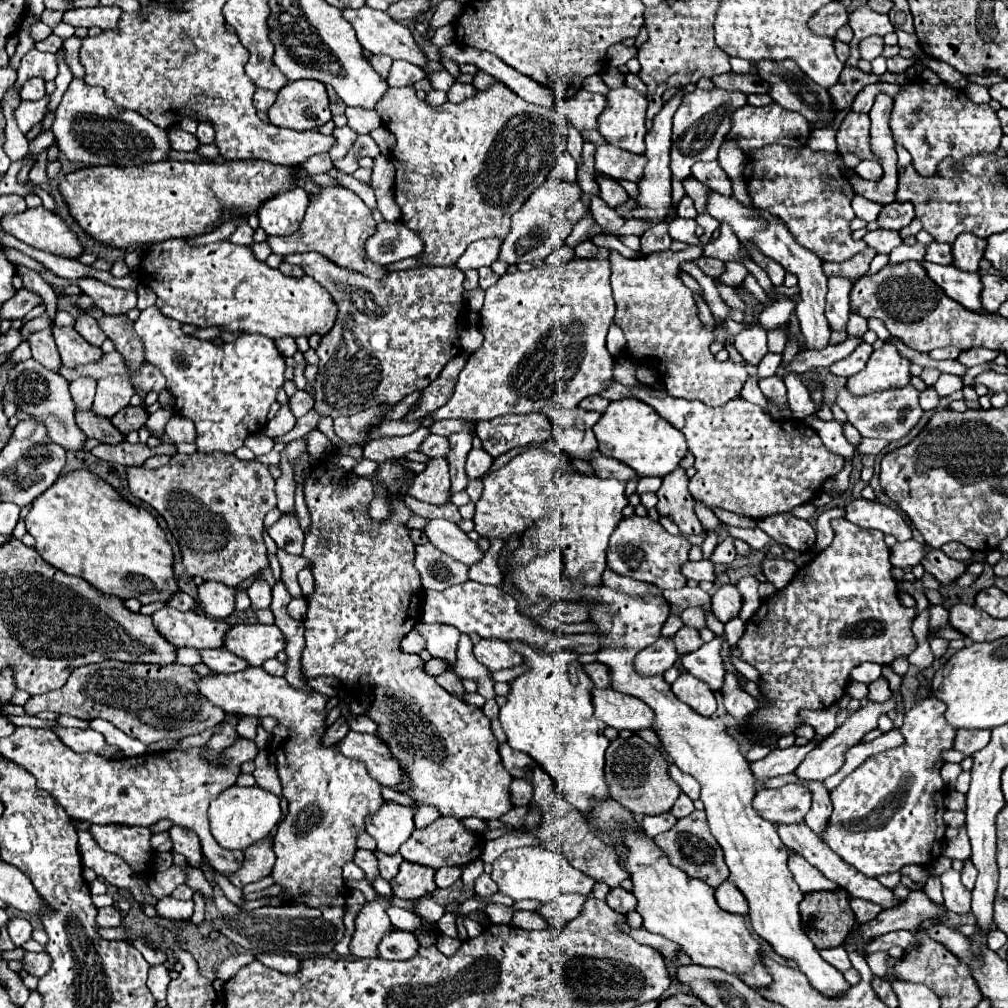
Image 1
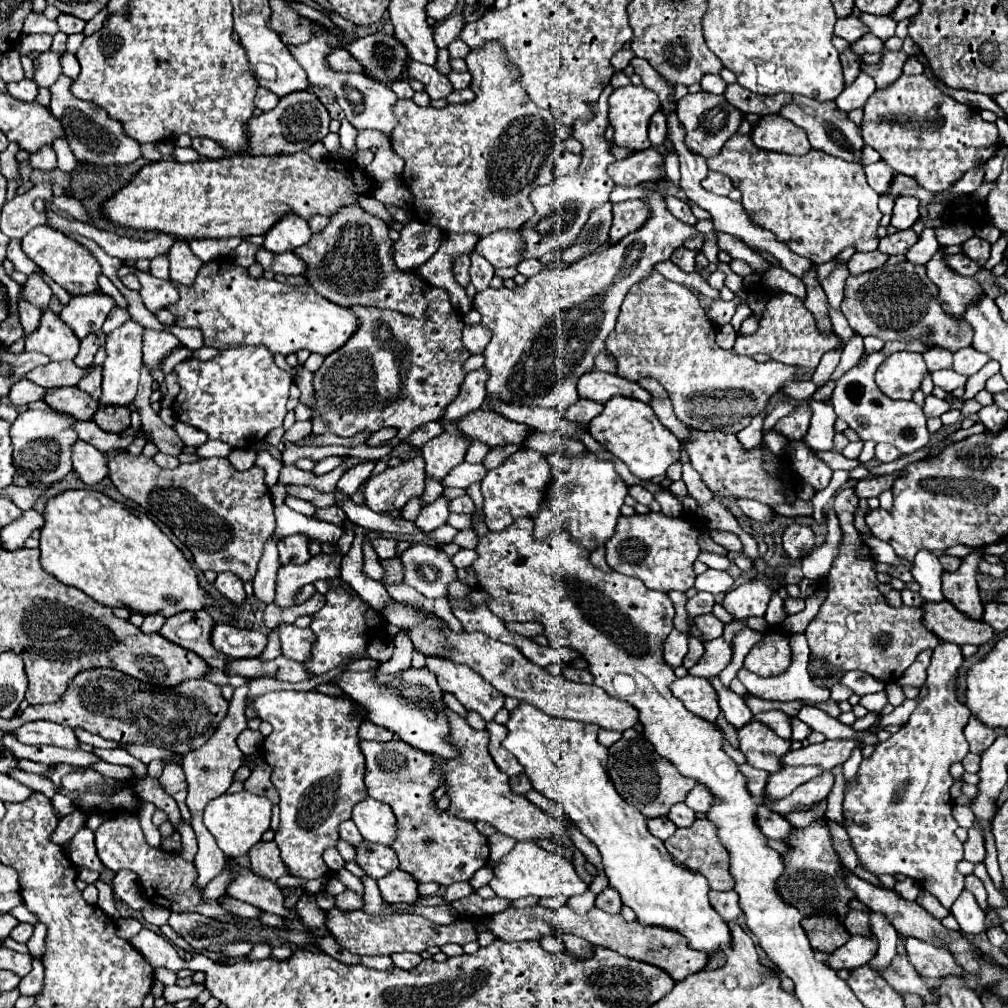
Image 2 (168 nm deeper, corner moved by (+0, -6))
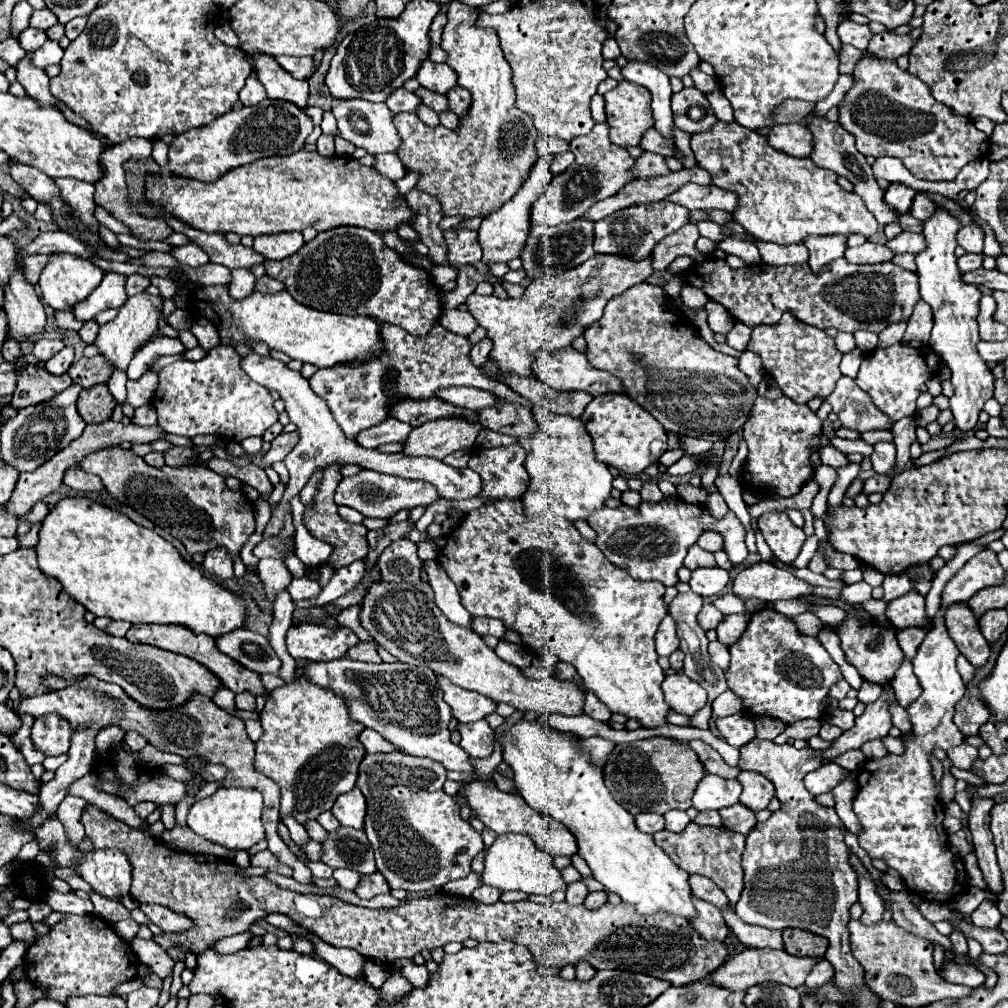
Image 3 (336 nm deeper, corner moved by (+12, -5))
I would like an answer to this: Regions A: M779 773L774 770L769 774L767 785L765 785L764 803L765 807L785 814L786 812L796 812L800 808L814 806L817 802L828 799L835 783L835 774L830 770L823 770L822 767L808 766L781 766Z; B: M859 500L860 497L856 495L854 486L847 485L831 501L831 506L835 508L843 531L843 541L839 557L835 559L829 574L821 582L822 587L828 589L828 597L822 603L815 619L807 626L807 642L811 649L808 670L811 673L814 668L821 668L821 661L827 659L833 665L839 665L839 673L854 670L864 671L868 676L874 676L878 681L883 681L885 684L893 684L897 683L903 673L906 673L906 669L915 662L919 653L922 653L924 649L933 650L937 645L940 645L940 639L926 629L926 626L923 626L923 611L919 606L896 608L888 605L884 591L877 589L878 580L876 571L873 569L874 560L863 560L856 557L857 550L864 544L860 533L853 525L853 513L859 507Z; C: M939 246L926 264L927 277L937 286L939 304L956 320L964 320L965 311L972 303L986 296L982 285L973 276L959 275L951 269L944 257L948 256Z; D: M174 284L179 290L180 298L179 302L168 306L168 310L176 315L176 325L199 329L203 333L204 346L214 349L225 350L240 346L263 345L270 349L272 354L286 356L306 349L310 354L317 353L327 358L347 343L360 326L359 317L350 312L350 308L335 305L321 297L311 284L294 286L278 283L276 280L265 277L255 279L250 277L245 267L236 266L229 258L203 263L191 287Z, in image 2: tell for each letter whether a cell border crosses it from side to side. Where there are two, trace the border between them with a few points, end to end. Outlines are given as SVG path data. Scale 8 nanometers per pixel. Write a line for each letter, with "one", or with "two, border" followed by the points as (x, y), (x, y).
A: two, border (823, 770), (820, 774), (799, 784), (783, 798), (764, 800)
B: one
C: one
D: one

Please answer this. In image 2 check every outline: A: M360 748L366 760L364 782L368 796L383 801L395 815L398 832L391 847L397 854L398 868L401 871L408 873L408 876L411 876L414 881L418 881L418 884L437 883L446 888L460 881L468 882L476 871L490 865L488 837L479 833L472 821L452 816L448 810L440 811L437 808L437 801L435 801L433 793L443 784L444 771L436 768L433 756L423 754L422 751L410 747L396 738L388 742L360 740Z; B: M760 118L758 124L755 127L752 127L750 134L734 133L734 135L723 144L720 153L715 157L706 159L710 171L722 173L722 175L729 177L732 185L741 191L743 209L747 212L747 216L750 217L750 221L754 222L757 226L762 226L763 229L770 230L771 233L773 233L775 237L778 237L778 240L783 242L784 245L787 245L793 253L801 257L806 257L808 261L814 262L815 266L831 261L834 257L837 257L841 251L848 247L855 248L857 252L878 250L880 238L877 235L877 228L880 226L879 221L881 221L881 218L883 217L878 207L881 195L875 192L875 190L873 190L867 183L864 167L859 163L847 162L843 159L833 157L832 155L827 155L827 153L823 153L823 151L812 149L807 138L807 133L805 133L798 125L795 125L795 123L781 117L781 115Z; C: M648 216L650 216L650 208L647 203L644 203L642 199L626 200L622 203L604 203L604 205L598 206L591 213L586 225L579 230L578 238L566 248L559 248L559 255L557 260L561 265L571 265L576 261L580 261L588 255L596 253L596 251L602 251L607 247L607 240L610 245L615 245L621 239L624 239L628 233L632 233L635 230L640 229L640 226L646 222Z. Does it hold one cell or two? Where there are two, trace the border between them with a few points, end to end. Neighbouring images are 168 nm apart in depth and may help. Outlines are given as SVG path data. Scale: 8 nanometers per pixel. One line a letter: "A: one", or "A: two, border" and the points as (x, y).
A: one
B: two, border (750, 134), (750, 138), (758, 146), (766, 150), (800, 155), (812, 149)
C: two, border (612, 204), (611, 222), (608, 240)

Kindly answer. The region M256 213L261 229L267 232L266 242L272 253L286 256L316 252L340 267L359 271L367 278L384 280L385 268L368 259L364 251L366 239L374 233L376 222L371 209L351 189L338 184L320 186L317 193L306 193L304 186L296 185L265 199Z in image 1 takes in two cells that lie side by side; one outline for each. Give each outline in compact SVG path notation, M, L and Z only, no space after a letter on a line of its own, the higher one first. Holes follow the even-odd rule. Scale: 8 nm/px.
M340 184L320 186L317 193L308 193L307 210L298 231L288 236L267 236L266 242L271 247L272 253L278 253L278 255L316 252L325 255L340 267L359 271L367 278L384 280L385 268L368 259L364 251L366 239L374 233L375 224L371 209L351 189L346 189Z
M296 185L265 199L256 213L261 229L267 232L267 236L288 236L298 231L307 206L308 193L304 186Z

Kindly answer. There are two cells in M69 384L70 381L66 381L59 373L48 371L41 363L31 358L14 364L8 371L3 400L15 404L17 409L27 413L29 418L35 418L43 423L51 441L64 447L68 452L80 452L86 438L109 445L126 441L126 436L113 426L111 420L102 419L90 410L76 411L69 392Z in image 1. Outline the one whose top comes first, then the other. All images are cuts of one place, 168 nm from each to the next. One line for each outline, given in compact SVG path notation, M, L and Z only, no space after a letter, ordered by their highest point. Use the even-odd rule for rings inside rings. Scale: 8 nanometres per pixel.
M28 359L14 364L8 371L3 400L13 403L19 411L27 413L29 418L35 418L46 428L51 441L64 447L66 451L80 452L86 441L85 434L77 426L75 405L69 392L70 381L53 371L48 371L38 361Z
M75 410L77 426L85 434L86 438L96 439L104 444L115 445L126 441L125 435L120 433L111 420L102 419L101 416L94 415L90 410Z

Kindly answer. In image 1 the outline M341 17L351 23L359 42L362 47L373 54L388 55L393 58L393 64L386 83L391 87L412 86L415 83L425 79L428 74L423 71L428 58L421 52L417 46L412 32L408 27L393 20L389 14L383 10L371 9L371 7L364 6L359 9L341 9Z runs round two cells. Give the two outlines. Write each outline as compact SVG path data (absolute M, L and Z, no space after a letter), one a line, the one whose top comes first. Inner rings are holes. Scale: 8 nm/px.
M364 6L359 9L341 9L341 17L351 23L362 47L373 54L388 55L394 60L413 63L413 65L424 68L428 58L417 46L412 32L408 27L393 20L389 14L383 10L371 9Z
M394 60L393 64L391 64L386 83L391 87L412 86L427 76L428 74L423 71L422 67L402 60Z

